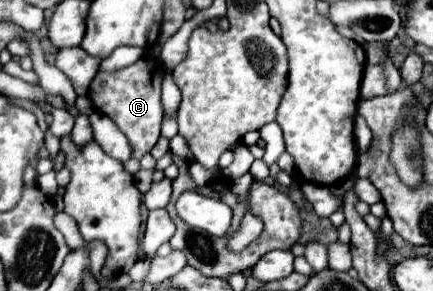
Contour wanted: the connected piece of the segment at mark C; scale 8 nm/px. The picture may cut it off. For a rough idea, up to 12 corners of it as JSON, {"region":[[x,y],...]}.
{"region":[[139,58],[89,88],[141,160],[159,140],[163,68]]}

